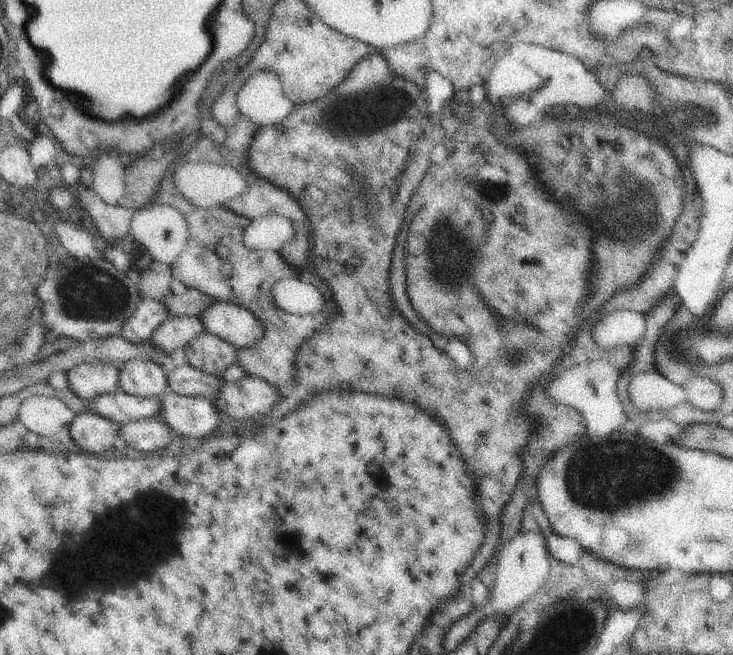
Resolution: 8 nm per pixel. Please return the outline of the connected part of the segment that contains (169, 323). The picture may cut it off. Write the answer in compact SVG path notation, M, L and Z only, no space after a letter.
M197 316L168 317L162 322L162 326L158 326L152 332L148 342L166 354L175 348L184 348L202 331L204 331L204 324Z

